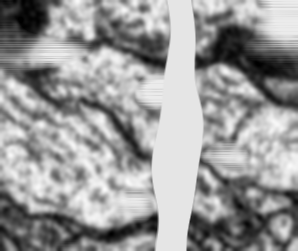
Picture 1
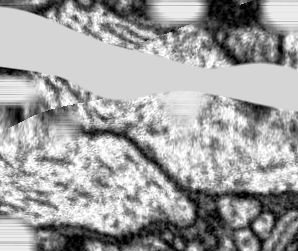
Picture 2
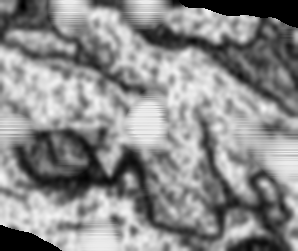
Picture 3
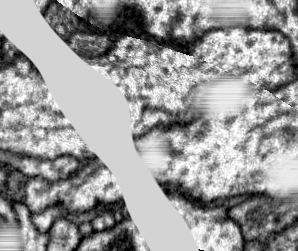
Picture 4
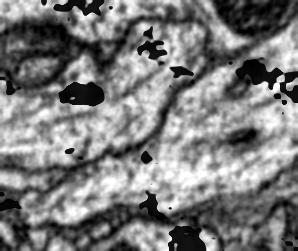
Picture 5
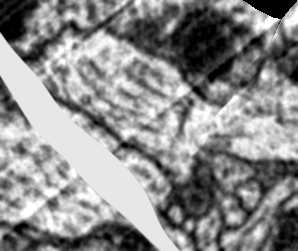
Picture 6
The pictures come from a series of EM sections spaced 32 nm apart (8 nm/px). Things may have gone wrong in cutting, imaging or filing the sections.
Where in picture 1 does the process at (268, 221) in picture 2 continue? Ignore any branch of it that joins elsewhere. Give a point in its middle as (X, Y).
(282, 226)

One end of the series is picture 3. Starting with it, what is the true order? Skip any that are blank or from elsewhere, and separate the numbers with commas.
3, 5, 4, 1, 6, 2

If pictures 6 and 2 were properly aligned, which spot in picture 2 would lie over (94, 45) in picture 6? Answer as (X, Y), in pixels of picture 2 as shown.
(94, 22)

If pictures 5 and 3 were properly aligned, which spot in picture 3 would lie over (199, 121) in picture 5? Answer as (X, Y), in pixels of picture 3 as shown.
(239, 145)

